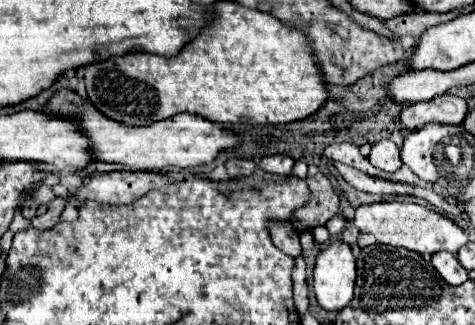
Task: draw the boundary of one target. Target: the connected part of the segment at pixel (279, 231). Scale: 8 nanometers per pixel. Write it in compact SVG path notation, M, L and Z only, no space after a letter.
M272 220L272 222L268 222L268 230L270 230L270 238L272 238L274 246L280 248L284 254L288 254L292 258L298 258L302 254L298 232L294 230L294 226L290 222Z

